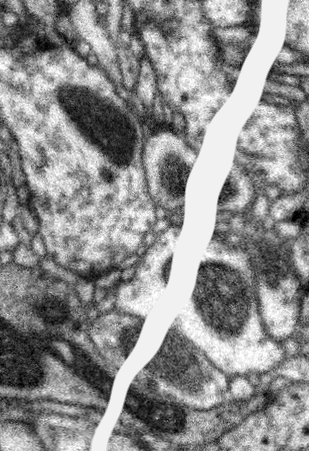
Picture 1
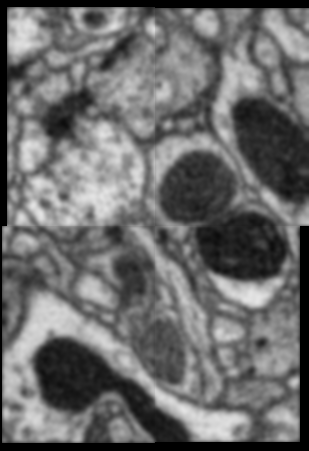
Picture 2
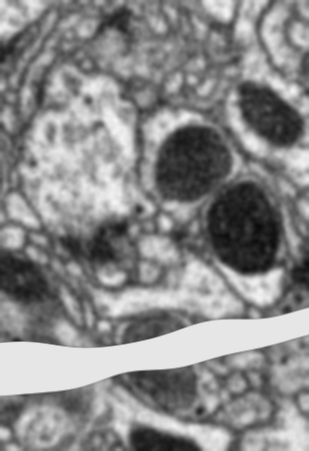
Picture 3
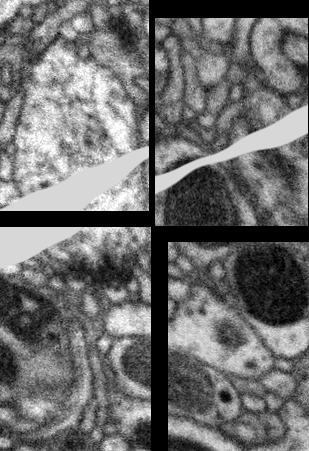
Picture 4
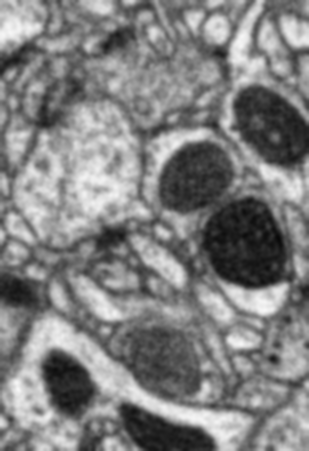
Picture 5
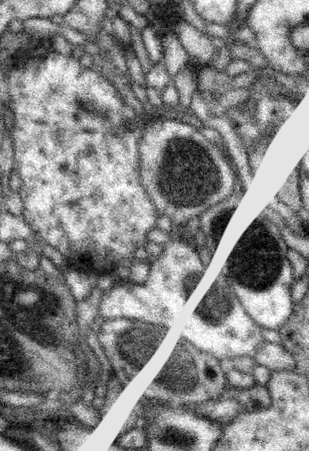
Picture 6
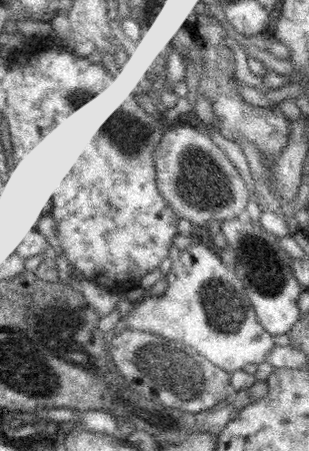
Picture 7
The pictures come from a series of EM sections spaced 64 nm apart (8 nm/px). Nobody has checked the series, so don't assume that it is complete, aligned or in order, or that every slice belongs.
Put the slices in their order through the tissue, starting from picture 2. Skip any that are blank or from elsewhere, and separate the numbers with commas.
2, 5, 3, 4, 6, 7, 1

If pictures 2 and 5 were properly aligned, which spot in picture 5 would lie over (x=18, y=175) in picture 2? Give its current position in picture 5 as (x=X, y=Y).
(x=11, y=169)

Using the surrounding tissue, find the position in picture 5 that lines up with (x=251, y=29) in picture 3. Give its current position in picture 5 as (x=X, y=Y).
(x=250, y=37)

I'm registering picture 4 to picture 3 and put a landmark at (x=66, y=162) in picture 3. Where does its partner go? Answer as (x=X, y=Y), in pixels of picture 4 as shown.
(x=58, y=151)

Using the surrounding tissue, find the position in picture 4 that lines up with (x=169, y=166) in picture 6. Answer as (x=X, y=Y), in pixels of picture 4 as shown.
(x=180, y=196)

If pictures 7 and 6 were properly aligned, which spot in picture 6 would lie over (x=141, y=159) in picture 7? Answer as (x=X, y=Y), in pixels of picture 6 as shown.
(x=127, y=150)

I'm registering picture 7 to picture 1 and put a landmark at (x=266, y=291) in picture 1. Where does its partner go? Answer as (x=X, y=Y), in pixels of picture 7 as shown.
(x=263, y=296)

